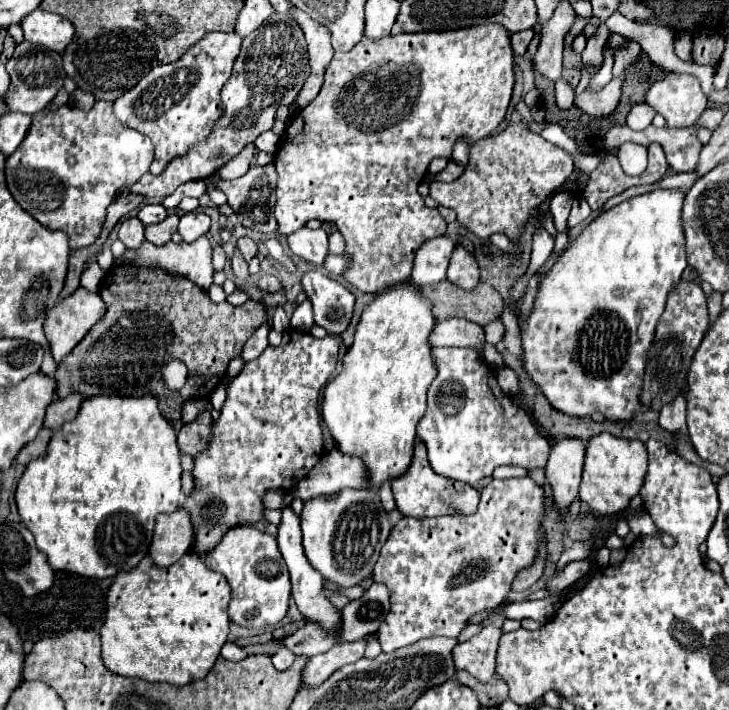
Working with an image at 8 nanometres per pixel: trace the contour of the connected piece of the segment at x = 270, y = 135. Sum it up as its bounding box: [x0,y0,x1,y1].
[255,131,279,153]

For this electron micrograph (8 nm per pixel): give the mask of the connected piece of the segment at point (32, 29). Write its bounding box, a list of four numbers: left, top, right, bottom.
[19,9,75,53]

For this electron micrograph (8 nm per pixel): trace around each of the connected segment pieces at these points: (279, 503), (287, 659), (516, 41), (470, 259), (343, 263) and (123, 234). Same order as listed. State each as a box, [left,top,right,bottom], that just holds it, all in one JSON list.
[[263,489,294,509],[273,649,295,671],[511,29,535,55],[447,245,479,291],[325,253,349,275],[119,217,145,249]]

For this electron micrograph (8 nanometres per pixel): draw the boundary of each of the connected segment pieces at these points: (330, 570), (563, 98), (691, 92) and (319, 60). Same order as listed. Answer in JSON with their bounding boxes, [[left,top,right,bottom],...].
[[301,489,391,587],[555,79,573,109],[645,73,707,127],[289,7,333,109]]

